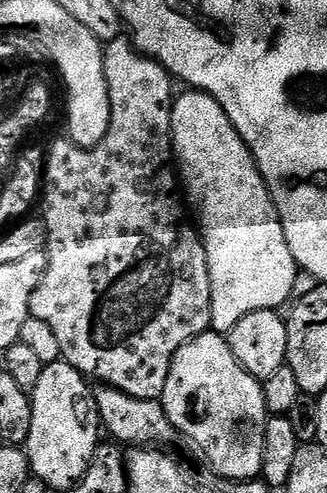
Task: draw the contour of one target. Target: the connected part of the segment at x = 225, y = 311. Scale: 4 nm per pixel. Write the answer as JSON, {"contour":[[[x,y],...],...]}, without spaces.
{"contour":[[[189,90],[174,100],[172,150],[208,255],[212,328],[227,334],[246,314],[267,308],[279,310],[289,303],[298,271],[296,259],[286,246],[278,210],[246,142],[213,96]]]}

